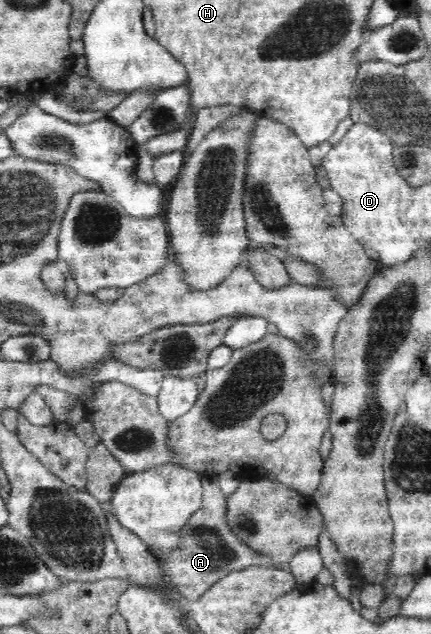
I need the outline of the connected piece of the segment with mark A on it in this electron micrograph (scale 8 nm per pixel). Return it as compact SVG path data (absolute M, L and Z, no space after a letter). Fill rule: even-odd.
M202 474L203 503L188 522L177 532L177 549L166 553L163 558L163 572L169 576L169 586L183 596L187 603L198 600L214 583L230 572L248 568L252 565L276 566L288 569L288 564L277 564L270 557L262 556L246 546L227 525L227 496L221 490L216 474Z

